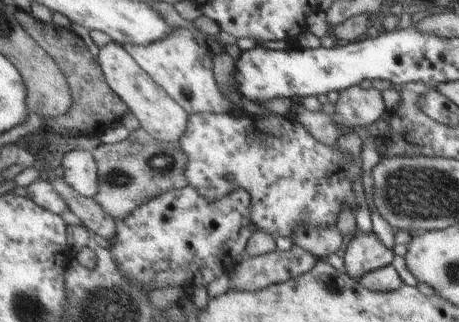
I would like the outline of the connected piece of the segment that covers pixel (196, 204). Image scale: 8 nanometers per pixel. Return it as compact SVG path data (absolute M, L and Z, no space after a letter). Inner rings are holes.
M194 186L162 194L152 198L144 206L136 208L130 218L118 219L118 236L111 240L118 266L122 272L138 286L146 286L146 290L172 288L181 286L189 293L193 288L210 286L210 282L218 282L218 278L231 275L236 264L245 256L246 246L252 237L252 220L250 220L251 193L244 186L234 190L234 194L226 194L226 198L218 198L218 202L202 196Z

